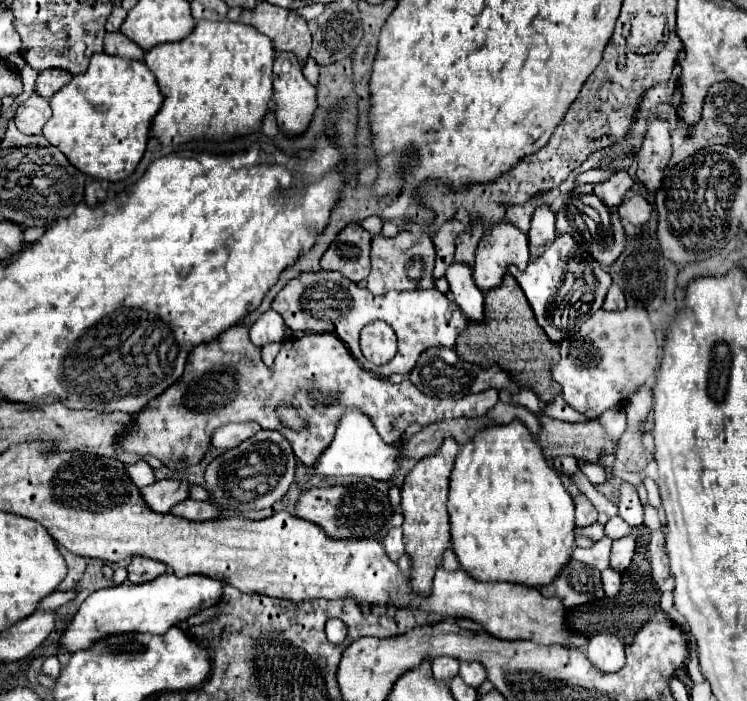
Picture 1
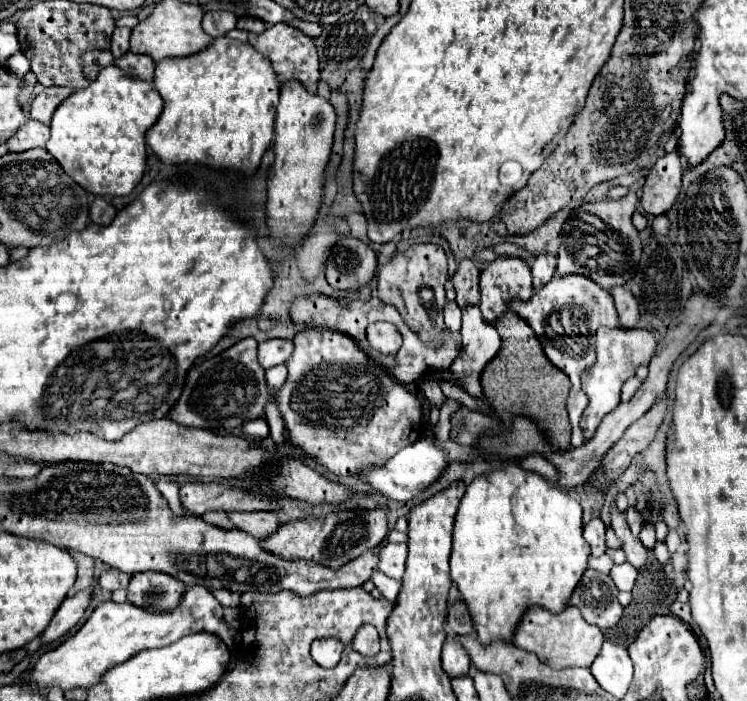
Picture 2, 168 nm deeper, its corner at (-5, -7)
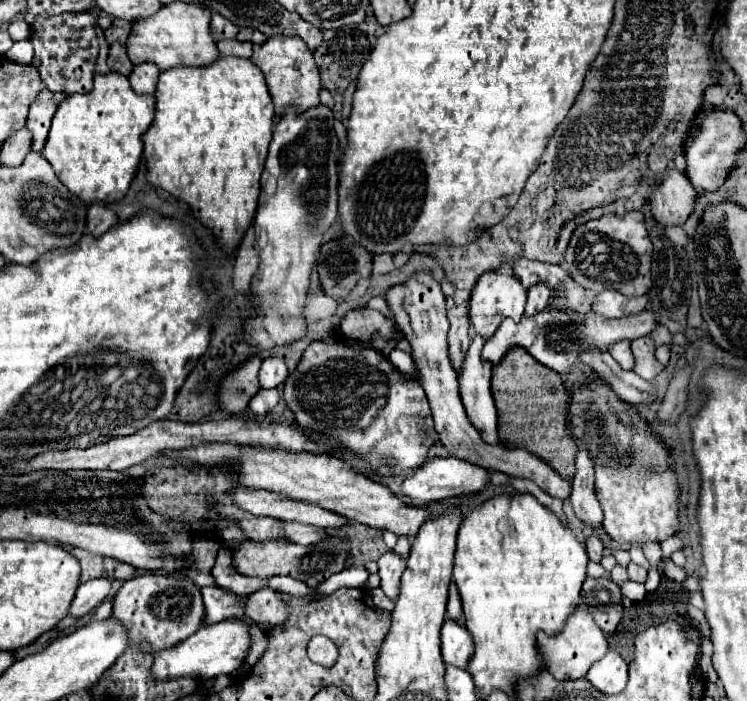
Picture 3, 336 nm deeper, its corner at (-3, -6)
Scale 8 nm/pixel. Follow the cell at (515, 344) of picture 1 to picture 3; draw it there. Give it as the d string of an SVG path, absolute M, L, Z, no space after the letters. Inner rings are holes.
M513 346L501 362L493 366L491 392L499 414L499 438L503 444L511 448L525 448L549 462L561 476L573 478L577 446L567 420L569 390L565 388L561 376L539 364L525 348Z

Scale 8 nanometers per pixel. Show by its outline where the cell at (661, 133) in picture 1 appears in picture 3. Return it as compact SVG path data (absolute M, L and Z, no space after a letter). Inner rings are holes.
M667 170L653 188L653 194L649 198L649 210L653 218L661 224L681 224L693 210L697 192L693 190L689 178L679 170Z

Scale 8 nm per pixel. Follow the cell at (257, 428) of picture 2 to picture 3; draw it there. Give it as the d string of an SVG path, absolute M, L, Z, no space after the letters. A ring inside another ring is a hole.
M259 390L253 402L249 402L249 410L257 420L261 420L271 410L271 406L277 406L277 400L279 400L277 390Z

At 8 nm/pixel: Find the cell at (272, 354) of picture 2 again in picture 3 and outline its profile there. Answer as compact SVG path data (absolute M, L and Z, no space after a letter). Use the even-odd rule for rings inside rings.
M269 356L263 358L261 370L259 370L259 384L261 388L277 388L287 378L287 364L281 356Z

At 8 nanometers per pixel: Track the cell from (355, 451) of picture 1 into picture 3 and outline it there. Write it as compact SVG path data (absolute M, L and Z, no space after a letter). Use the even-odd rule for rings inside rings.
M433 456L429 460L423 462L423 466L415 468L413 474L409 474L403 484L401 484L401 492L403 496L409 496L411 500L417 502L435 502L435 500L445 500L451 496L463 496L463 494L475 494L479 490L483 490L489 482L487 470L471 464L467 460L459 460L455 456Z

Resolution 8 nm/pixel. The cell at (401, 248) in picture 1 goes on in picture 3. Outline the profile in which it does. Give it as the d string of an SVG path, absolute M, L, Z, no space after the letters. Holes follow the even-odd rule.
M421 268L409 280L391 286L385 294L385 300L387 300L391 314L395 316L397 324L399 324L399 328L403 330L407 342L413 348L413 362L419 372L417 380L421 382L421 386L425 388L425 394L429 398L429 404L433 410L433 420L435 420L435 430L437 430L441 442L451 450L451 454L457 458L465 458L483 468L499 470L509 476L529 478L541 490L545 490L549 496L555 496L561 500L569 498L569 494L573 490L573 482L567 478L561 478L561 474L557 474L557 470L553 470L547 462L541 462L541 458L535 458L527 450L489 446L487 442L481 440L475 426L469 424L465 408L459 398L457 372L449 358L449 344L447 344L449 322L447 322L447 314L445 314L445 294L441 290L441 284L435 280L435 276L429 270Z

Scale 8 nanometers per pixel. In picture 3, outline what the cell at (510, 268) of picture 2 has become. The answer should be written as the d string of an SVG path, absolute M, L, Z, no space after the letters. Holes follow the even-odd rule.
M499 270L485 272L477 280L475 288L471 290L471 298L469 298L469 316L471 316L475 332L483 338L491 338L493 330L497 330L503 318L511 316L515 322L519 322L525 310L525 298L527 298L527 290L521 286L519 278L499 272Z

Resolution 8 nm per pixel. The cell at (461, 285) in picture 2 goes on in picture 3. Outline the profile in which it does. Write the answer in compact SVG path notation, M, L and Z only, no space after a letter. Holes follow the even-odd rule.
M463 302L461 306L453 306L447 308L447 316L449 316L449 356L453 360L455 370L461 368L463 356L467 352L467 346L471 342L471 322L469 322L469 314L467 314L467 302Z

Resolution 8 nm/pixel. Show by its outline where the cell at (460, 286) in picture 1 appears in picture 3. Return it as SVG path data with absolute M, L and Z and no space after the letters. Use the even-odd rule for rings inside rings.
M479 334L473 336L471 346L469 346L469 350L465 354L465 360L461 364L461 370L459 370L459 394L461 394L463 406L465 406L467 418L479 430L481 438L487 444L499 446L501 442L499 442L499 434L497 434L497 410L495 410L493 396L491 396L491 390L489 390L489 380L491 380L493 364L489 360L481 358L481 346L485 346L485 338L481 338Z

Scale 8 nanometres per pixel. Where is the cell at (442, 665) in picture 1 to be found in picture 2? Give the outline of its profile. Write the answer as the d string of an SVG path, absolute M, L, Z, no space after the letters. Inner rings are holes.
M447 639L443 645L443 669L449 677L463 677L469 673L469 655L465 651L465 647L455 641L455 639Z

